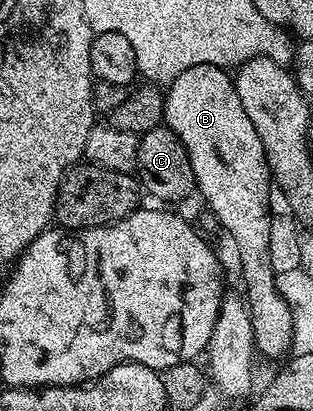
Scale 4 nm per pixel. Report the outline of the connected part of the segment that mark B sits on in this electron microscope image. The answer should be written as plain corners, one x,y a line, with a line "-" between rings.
195,65
191,69
183,69
183,73
179,73
179,77
175,77
175,81
168,84
164,96
164,126
173,130
179,137
183,149
187,149
187,157
195,173
199,195
205,198
206,205
213,210
214,217
221,222
237,246
237,259
241,262
241,279
245,282
243,294
249,305
251,325
255,333
256,354
266,355
269,359
277,359
285,354
288,356
293,346
293,314
287,301
279,293
271,265
269,246
274,216
269,215
269,187
271,188
269,162
265,160
263,141
259,141
259,133
255,133
255,125
251,125
251,117
247,117
246,111
243,110
243,101
239,101
234,76
224,67

